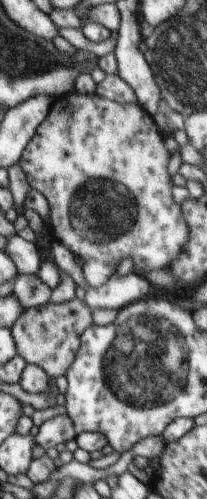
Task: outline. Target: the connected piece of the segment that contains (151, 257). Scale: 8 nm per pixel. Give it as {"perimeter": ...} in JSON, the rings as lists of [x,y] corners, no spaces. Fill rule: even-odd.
{"perimeter":[[[77,91],[66,92],[62,96],[53,98],[46,120],[38,126],[36,134],[32,136],[32,140],[24,148],[19,165],[22,167],[30,187],[38,190],[50,206],[50,224],[47,227],[50,234],[52,234],[52,240],[56,242],[57,247],[69,249],[80,261],[85,282],[92,288],[98,288],[106,284],[106,281],[116,273],[118,264],[126,258],[130,257],[133,260],[136,270],[148,274],[152,270],[166,271],[167,268],[170,268],[170,262],[174,258],[178,258],[182,248],[186,248],[190,230],[188,230],[188,224],[184,220],[181,206],[176,204],[172,197],[173,180],[168,171],[170,156],[162,132],[158,129],[152,116],[146,113],[138,103],[118,103],[97,96],[95,93],[79,94]]]}

